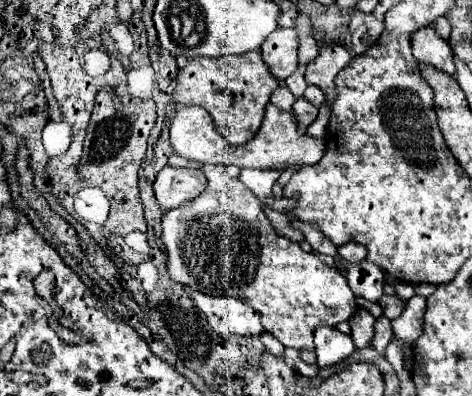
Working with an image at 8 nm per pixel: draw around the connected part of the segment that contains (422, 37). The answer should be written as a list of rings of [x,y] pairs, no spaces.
[[[422,28],[412,36],[412,50],[414,56],[420,64],[432,66],[440,72],[446,72],[448,76],[456,76],[456,68],[452,62],[452,52],[448,48],[448,44],[436,36],[434,28]]]

